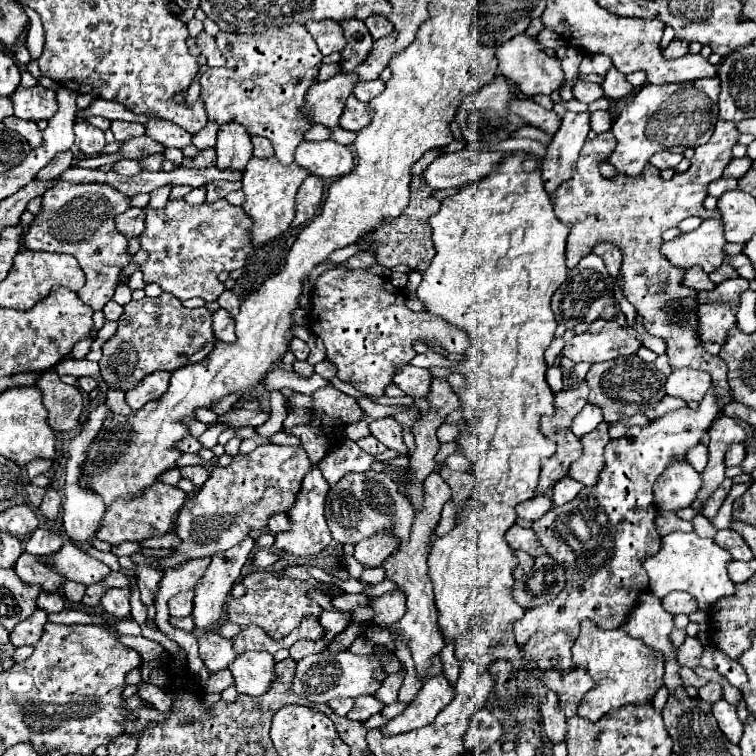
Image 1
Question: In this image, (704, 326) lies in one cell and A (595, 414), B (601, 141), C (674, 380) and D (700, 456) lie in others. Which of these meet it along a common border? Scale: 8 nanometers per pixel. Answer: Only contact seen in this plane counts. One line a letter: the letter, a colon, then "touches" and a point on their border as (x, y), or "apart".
A: apart
B: touches (696, 329)
C: apart
D: apart

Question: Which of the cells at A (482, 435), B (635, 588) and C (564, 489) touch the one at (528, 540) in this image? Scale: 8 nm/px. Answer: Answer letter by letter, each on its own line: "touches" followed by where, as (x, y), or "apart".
A: touches (506, 541)
B: touches (538, 541)
C: apart

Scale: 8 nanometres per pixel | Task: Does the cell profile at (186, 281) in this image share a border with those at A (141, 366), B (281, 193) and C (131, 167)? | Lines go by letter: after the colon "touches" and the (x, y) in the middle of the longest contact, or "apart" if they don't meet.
A: touches (173, 295)
B: touches (250, 224)
C: apart

